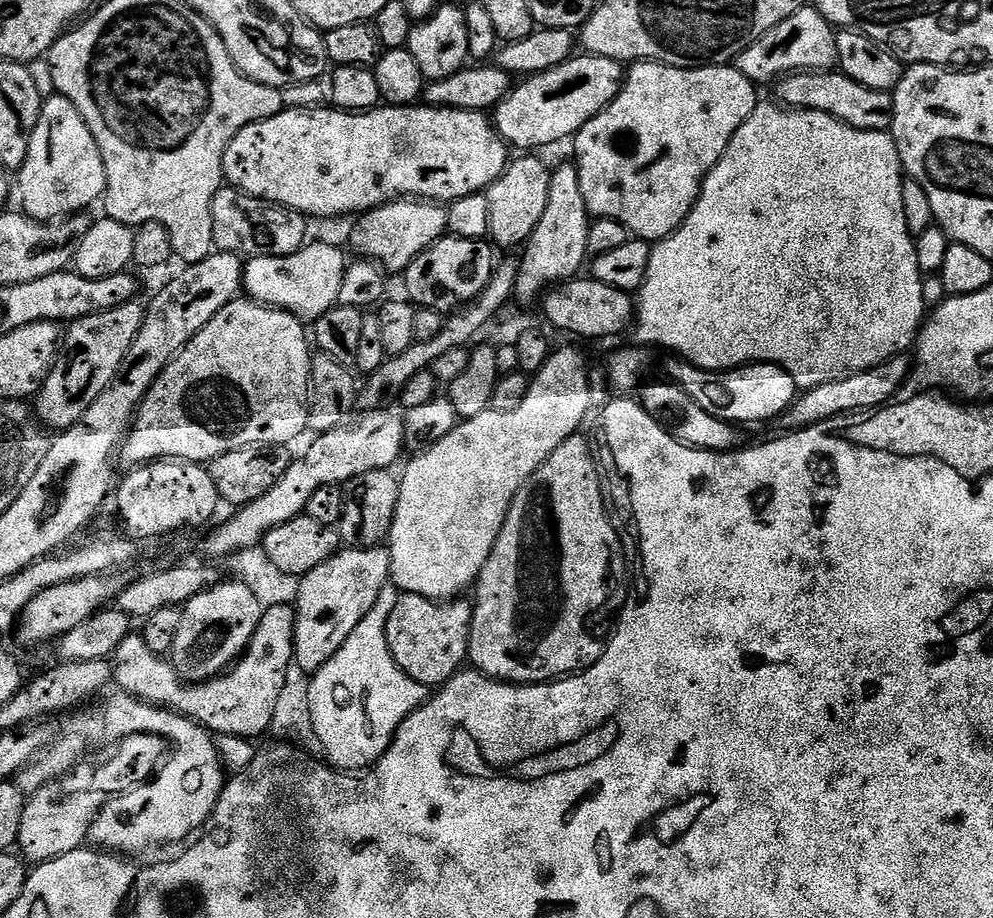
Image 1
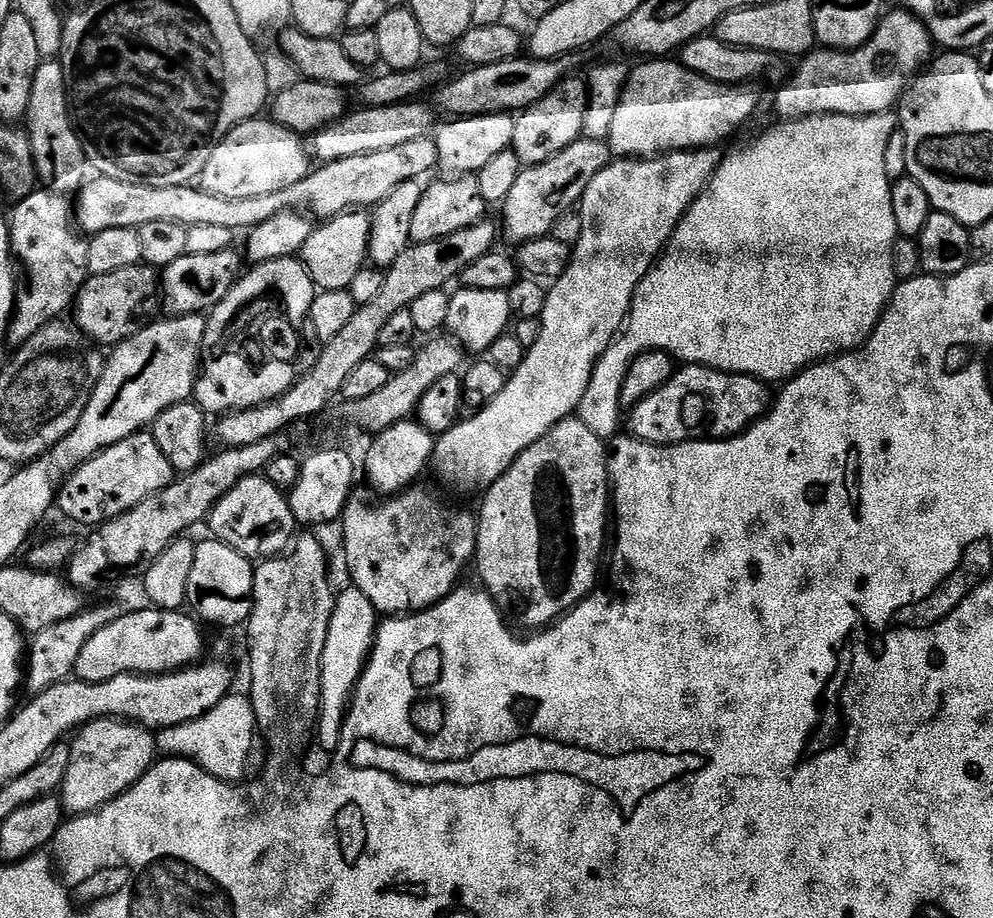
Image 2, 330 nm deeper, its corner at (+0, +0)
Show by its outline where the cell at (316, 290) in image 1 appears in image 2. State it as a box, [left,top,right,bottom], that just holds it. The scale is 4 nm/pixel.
[302,210,371,292]

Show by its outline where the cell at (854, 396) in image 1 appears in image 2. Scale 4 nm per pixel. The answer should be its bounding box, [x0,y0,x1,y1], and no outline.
[630,364,770,444]

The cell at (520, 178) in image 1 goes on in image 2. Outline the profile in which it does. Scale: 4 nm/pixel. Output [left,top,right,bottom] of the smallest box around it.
[510,74,588,165]

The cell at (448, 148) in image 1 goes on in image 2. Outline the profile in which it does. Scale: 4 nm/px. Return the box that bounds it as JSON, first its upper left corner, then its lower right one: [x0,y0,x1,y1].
[198,118,310,198]

